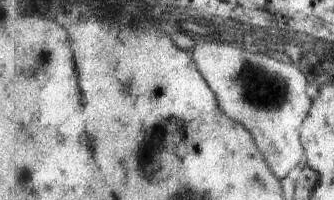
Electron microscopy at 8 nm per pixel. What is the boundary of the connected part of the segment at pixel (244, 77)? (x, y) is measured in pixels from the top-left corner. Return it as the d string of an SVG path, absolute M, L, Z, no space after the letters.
M205 44L195 50L195 62L199 64L203 76L217 95L219 104L227 112L227 116L239 121L253 133L259 148L265 154L276 175L281 180L287 176L296 175L303 166L304 159L307 158L302 141L302 126L309 118L310 110L314 106L309 96L307 76L295 64L283 64L267 54L253 54L249 50L235 48L231 44Z

